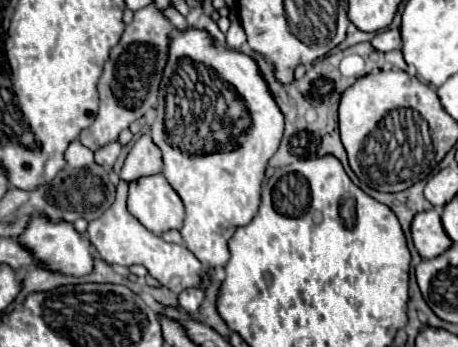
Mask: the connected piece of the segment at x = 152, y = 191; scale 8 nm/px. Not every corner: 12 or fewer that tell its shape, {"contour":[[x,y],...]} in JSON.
{"contour":[[162,173],[130,181],[128,211],[156,235],[180,229],[182,199]]}

